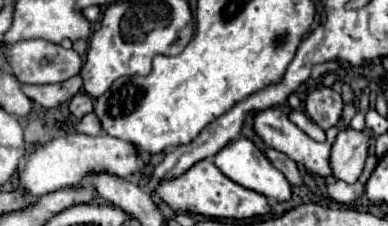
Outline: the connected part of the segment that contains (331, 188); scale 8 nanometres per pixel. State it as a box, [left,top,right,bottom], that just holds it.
[327,177,365,203]

